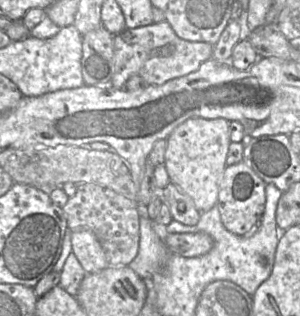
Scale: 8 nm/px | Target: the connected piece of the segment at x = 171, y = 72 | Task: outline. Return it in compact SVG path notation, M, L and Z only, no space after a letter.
M166 20L146 26L126 28L114 36L113 43L115 72L112 86L117 89L125 89L125 85L132 75L141 76L149 85L162 85L169 80L185 76L197 71L204 62L213 58L214 50L214 46L210 43L193 42L179 37Z

